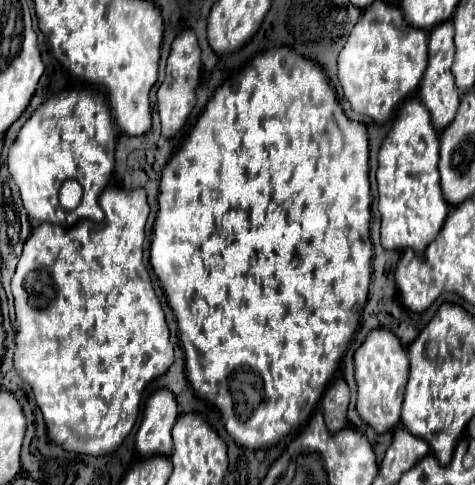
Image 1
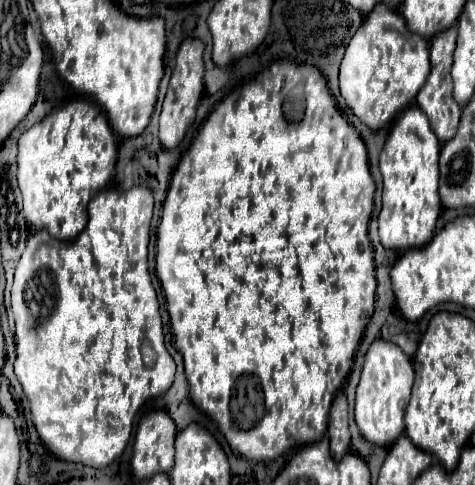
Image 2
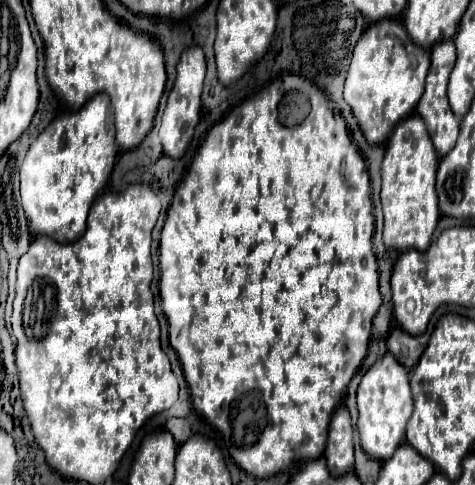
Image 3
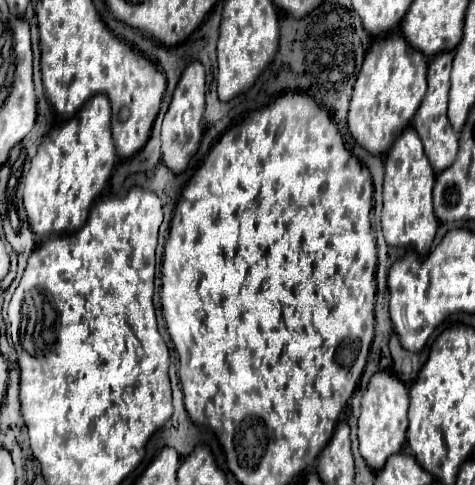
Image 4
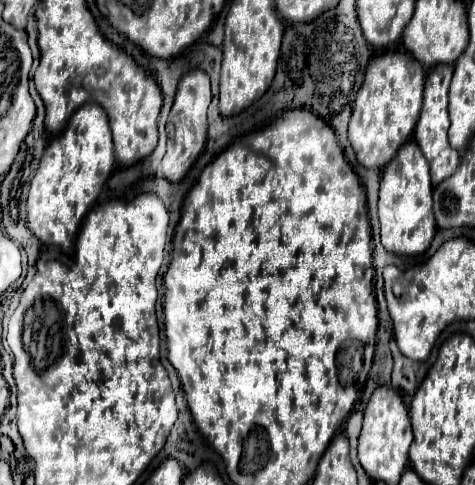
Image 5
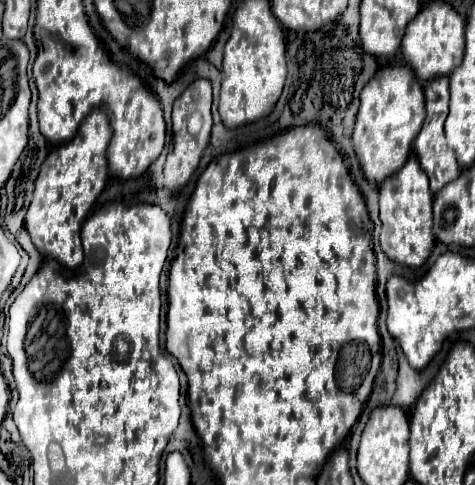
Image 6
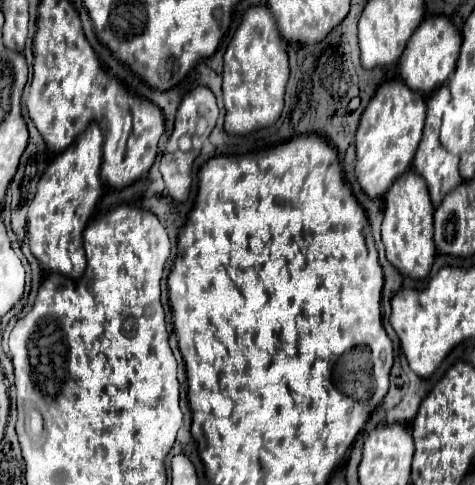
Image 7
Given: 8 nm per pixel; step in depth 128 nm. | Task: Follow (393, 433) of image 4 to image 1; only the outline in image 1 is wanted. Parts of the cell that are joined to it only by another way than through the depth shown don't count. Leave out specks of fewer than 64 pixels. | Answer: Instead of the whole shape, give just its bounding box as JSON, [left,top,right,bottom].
[354,328,408,434]

